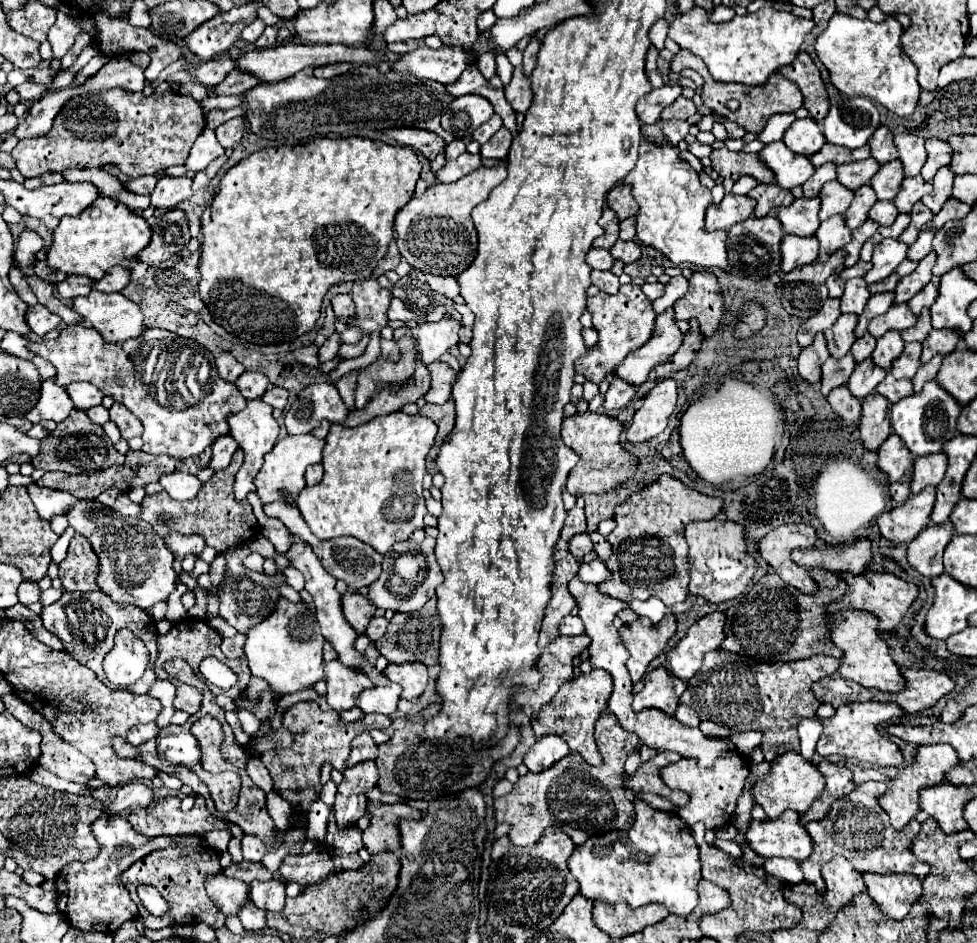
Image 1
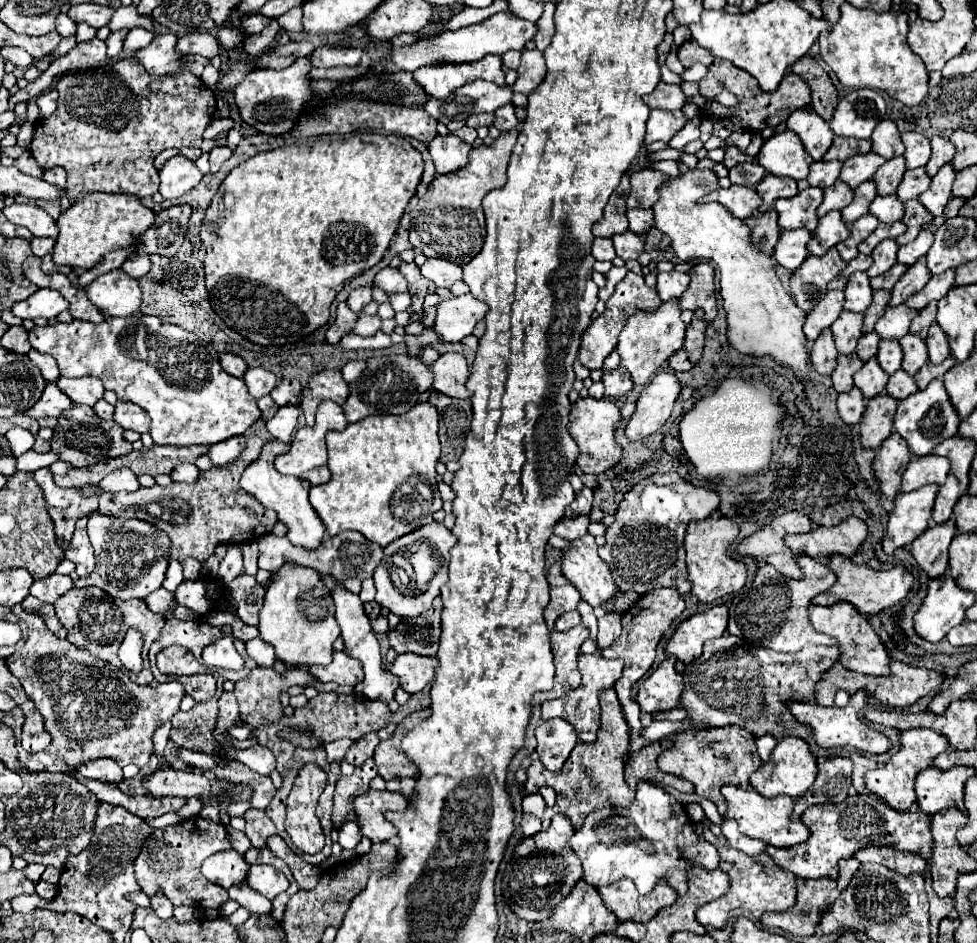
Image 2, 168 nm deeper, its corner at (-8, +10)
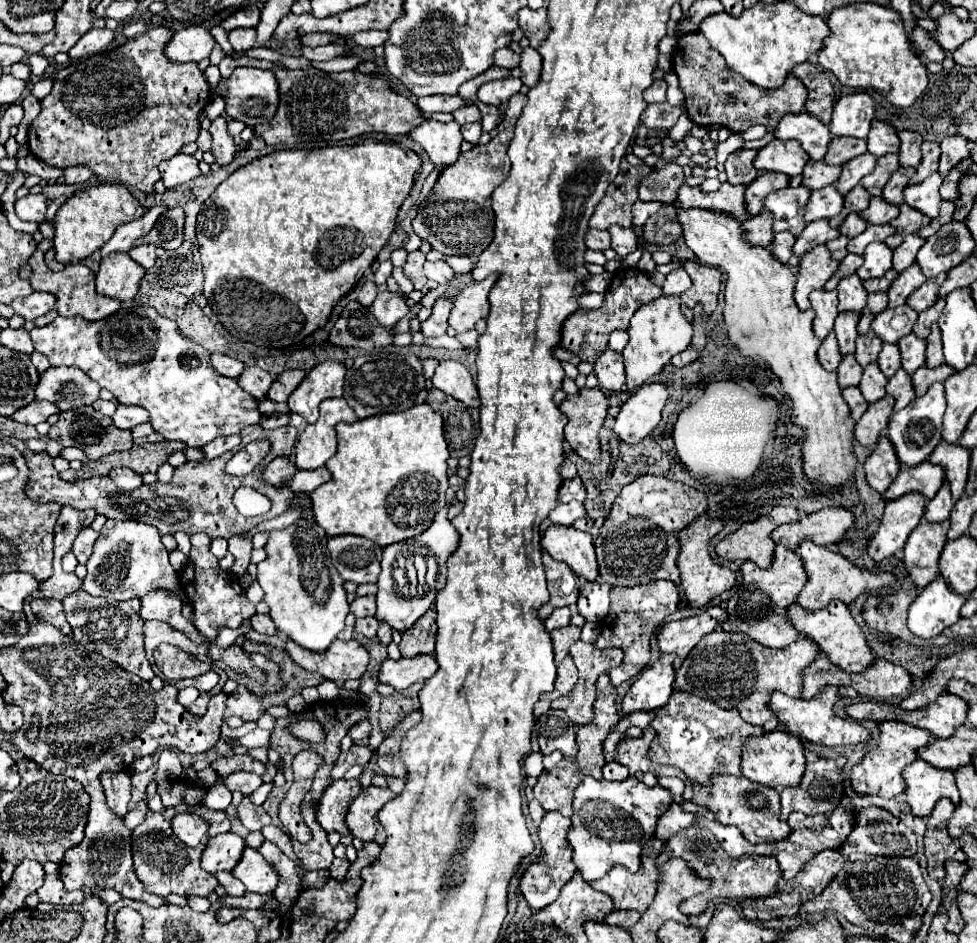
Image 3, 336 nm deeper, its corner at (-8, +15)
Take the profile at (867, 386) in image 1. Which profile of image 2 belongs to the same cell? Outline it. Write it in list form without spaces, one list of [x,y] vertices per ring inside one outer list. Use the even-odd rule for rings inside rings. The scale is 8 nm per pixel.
[[[876,358],[864,362],[864,366],[854,374],[854,384],[862,390],[866,400],[884,392],[886,382],[888,382],[888,374],[882,374],[882,368],[878,366]]]

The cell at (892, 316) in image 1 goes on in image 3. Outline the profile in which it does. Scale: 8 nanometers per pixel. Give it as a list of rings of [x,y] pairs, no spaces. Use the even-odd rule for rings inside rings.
[[[902,305],[898,309],[886,309],[872,321],[872,331],[884,343],[898,343],[902,337],[912,333],[916,317],[918,313],[908,305]]]

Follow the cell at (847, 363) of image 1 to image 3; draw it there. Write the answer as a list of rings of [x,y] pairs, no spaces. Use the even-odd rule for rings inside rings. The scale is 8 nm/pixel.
[[[846,355],[842,359],[840,367],[838,367],[838,383],[840,383],[840,389],[858,387],[860,377],[862,377],[862,367],[856,363],[854,355]]]

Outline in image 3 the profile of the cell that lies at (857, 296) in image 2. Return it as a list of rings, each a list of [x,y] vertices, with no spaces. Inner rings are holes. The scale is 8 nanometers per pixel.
[[[858,275],[844,277],[838,283],[838,311],[862,311],[866,307],[868,291],[862,287],[862,279]]]

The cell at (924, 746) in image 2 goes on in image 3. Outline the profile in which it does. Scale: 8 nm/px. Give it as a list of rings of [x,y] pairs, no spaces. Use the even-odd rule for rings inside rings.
[[[882,721],[878,723],[878,731],[880,731],[880,741],[864,753],[858,765],[852,767],[850,785],[852,785],[852,791],[858,795],[880,795],[880,797],[892,799],[904,793],[902,769],[908,763],[916,761],[916,749],[920,749],[922,745],[928,745],[932,735],[926,733],[924,729],[906,725],[902,721]]]

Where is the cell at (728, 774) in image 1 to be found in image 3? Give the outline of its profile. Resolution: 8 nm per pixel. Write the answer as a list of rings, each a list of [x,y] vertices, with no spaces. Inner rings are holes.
[[[674,689],[670,701],[662,709],[656,709],[650,725],[656,731],[656,739],[650,743],[648,757],[654,763],[678,767],[688,779],[700,785],[710,785],[712,775],[742,775],[742,741],[746,737],[764,735],[762,727],[746,723],[736,709],[720,709],[716,703],[680,689]]]

